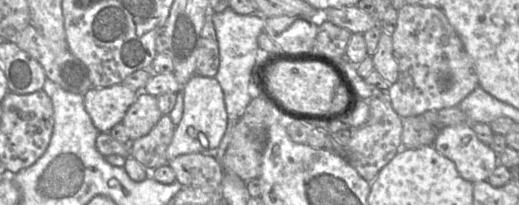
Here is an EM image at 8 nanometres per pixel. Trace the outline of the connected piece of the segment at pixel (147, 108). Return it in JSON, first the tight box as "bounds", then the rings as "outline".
{"bounds":[121,92,162,142],"outline":[[[139,92],[121,123],[127,129],[132,142],[148,134],[162,115],[158,107],[157,97],[146,92]]]}

